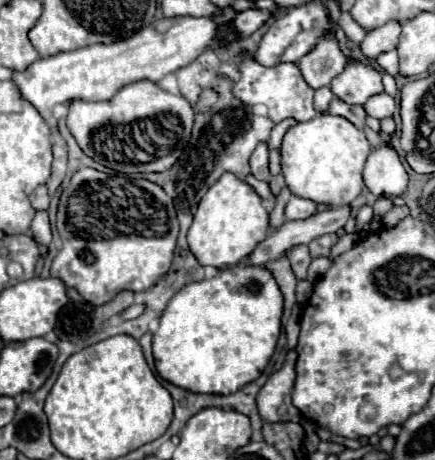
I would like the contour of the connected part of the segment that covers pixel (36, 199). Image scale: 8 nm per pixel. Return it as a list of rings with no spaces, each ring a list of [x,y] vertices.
[[[39,186],[31,194],[31,204],[35,210],[47,210],[49,208],[49,196],[47,196],[47,186]]]

